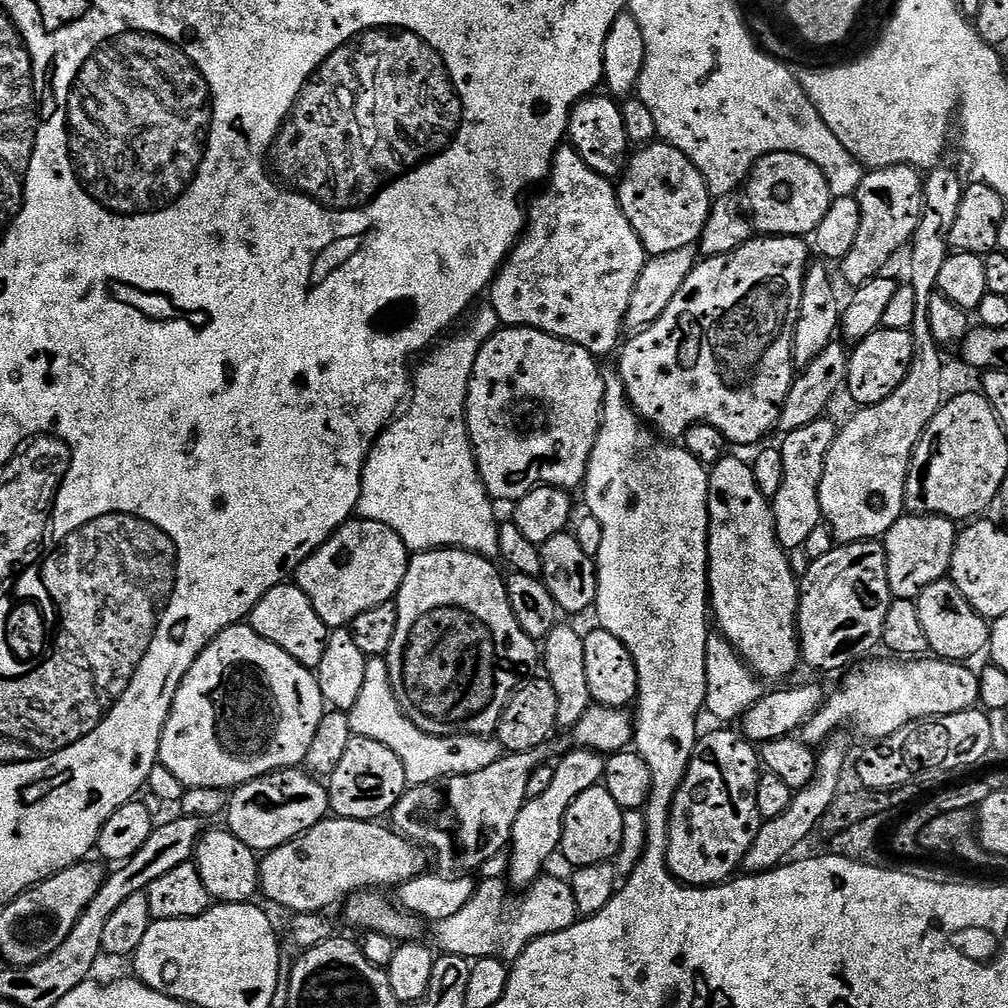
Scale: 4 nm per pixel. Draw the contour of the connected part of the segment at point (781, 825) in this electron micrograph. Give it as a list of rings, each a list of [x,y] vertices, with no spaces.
[[[836,734],[824,741],[816,756],[815,777],[793,795],[790,806],[778,818],[770,818],[761,823],[755,842],[746,854],[742,868],[745,873],[771,872],[779,868],[793,855],[792,851],[820,827],[822,814],[830,810],[830,802],[834,802],[836,793],[841,791],[840,779],[844,776],[844,763],[848,760],[848,740],[844,734]]]

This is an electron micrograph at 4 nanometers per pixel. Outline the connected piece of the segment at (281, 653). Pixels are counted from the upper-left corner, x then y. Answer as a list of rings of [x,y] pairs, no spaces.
[[[241,622],[222,630],[222,634],[218,634],[218,638],[209,642],[206,650],[202,650],[202,654],[198,654],[194,666],[190,666],[186,678],[182,678],[182,682],[174,694],[172,709],[166,718],[166,726],[162,730],[159,763],[164,764],[166,770],[170,770],[170,774],[174,774],[174,778],[178,778],[178,782],[182,782],[185,788],[210,786],[211,788],[235,790],[241,784],[250,782],[259,776],[265,776],[271,772],[281,772],[283,768],[303,765],[306,754],[310,750],[310,742],[314,742],[314,733],[318,730],[318,722],[322,722],[325,711],[326,705],[322,698],[322,690],[316,681],[315,671],[302,666],[294,658],[290,658],[290,654],[286,654],[286,650],[282,650],[282,646],[274,646],[274,642],[262,638],[262,634],[254,631],[251,623]]]

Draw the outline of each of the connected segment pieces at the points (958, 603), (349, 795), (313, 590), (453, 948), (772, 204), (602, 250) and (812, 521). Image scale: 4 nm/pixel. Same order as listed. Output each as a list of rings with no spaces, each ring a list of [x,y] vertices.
[[[945,578],[926,586],[915,599],[918,618],[933,657],[957,662],[971,661],[971,656],[983,653],[988,646],[989,621],[985,620],[962,598],[962,590],[954,586],[951,579]]]
[[[353,736],[350,746],[346,746],[346,754],[342,754],[342,762],[338,762],[338,770],[327,777],[326,787],[328,807],[333,817],[376,822],[391,813],[410,785],[406,770],[402,770],[402,762],[398,762],[398,754],[394,754],[394,750],[386,750],[382,742]]]
[[[353,518],[325,542],[310,558],[306,558],[294,573],[297,588],[310,598],[310,606],[329,630],[351,625],[362,610],[380,606],[387,600],[395,601],[406,570],[410,553],[407,546],[382,522]]]
[[[541,875],[525,889],[526,894],[514,911],[504,903],[507,883],[503,879],[483,879],[464,909],[451,918],[437,921],[436,938],[441,946],[440,950],[447,955],[467,960],[496,957],[511,964],[520,957],[529,941],[568,929],[575,923],[577,913],[572,887],[565,879],[563,881],[548,875]]]
[[[775,152],[758,161],[750,170],[747,188],[747,215],[753,229],[765,236],[807,237],[822,222],[834,199],[822,170],[814,162],[789,152]]]
[[[561,146],[556,149],[556,155],[552,158],[552,171],[548,174],[546,187],[548,189],[532,205],[530,203],[527,205],[526,223],[523,232],[520,234],[520,239],[512,247],[512,251],[508,253],[508,257],[500,265],[499,272],[492,279],[490,285],[490,297],[492,296],[490,307],[498,314],[501,325],[542,330],[546,334],[557,336],[582,346],[594,357],[603,358],[607,352],[613,351],[612,353],[615,353],[618,345],[621,343],[622,335],[620,336],[620,332],[622,333],[624,328],[624,314],[630,304],[634,286],[644,269],[646,253],[642,242],[638,238],[638,234],[634,234],[634,226],[630,226],[626,214],[622,214],[617,185],[609,177],[590,170],[590,166],[586,166],[586,162],[582,162],[582,158],[576,153],[575,148]]]
[[[821,418],[802,426],[802,430],[794,430],[783,437],[784,444],[779,445],[782,454],[782,484],[778,486],[776,496],[771,497],[772,517],[776,527],[776,538],[786,550],[803,548],[806,538],[815,528],[821,527],[822,517],[819,508],[819,482],[823,476],[823,464],[826,462],[827,451],[836,438],[838,424],[829,418]]]

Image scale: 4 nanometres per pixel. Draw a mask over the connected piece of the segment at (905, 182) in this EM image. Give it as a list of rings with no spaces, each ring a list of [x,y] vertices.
[[[908,164],[873,168],[865,171],[855,197],[862,210],[862,222],[858,225],[854,247],[839,265],[845,282],[851,286],[866,284],[881,275],[892,255],[911,241],[920,225],[920,213],[924,210],[924,180],[921,173]]]

